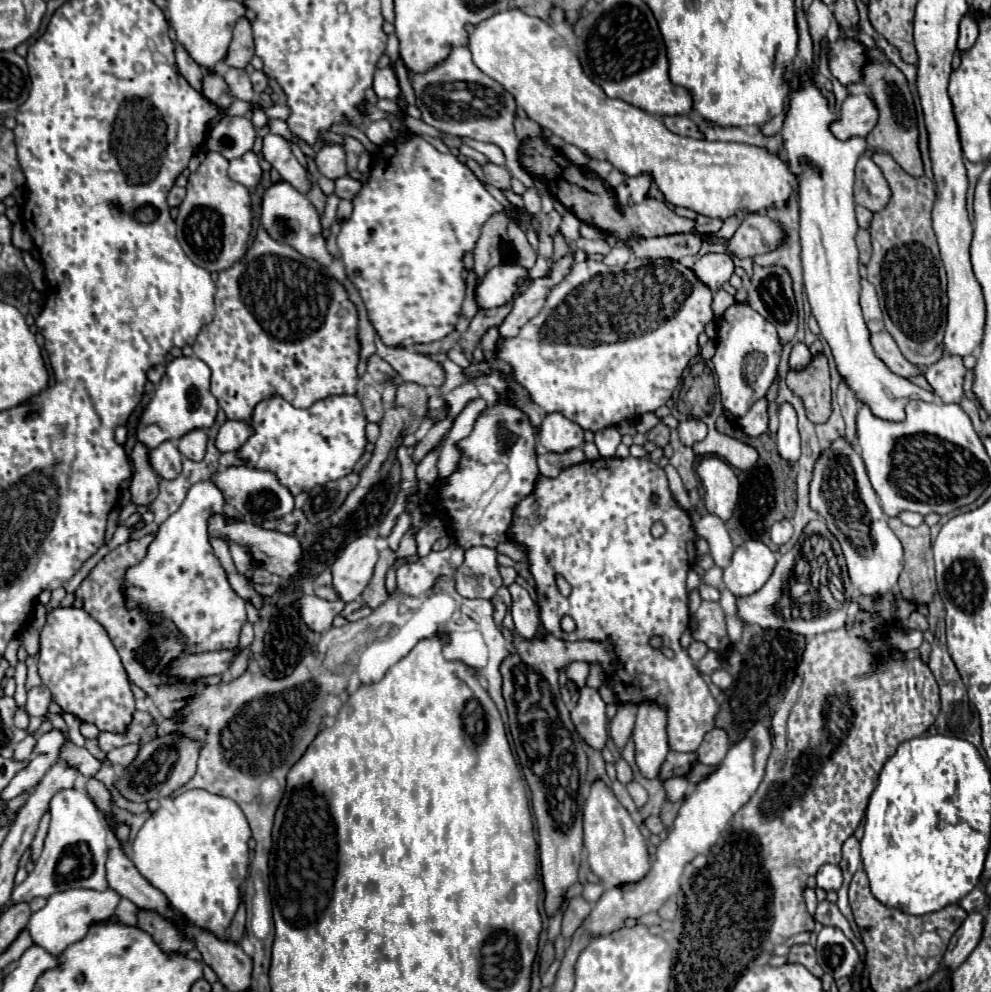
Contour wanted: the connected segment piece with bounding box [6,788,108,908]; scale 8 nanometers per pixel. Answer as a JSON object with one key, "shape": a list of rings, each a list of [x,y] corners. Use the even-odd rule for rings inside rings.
{"shape":[[[64,788],[54,794],[50,800],[50,828],[44,842],[42,856],[36,862],[34,872],[28,878],[14,886],[12,896],[8,900],[8,908],[18,902],[30,902],[36,896],[48,898],[50,894],[64,892],[70,888],[92,888],[106,890],[106,852],[108,852],[108,826],[102,820],[98,808],[90,800],[90,796],[78,788]]]}

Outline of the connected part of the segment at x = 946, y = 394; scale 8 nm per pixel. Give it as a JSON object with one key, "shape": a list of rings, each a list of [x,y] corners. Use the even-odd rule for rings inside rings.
{"shape":[[[940,358],[936,364],[924,370],[928,384],[932,386],[934,394],[942,402],[960,402],[964,396],[962,380],[966,368],[962,366],[962,358]]]}

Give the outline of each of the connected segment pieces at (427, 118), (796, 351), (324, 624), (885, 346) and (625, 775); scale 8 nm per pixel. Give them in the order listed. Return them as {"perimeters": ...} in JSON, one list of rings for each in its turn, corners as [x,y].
{"perimeters":[[[[466,46],[450,50],[448,58],[432,66],[428,72],[412,74],[412,88],[416,94],[416,108],[422,112],[422,120],[444,134],[472,138],[480,142],[496,144],[504,150],[506,168],[510,174],[524,182],[526,188],[534,188],[534,178],[526,174],[518,162],[518,138],[514,134],[516,102],[496,80],[488,78],[472,62]]],[[[796,344],[792,348],[792,354],[790,354],[790,366],[792,366],[792,370],[804,368],[810,360],[812,360],[812,354],[810,354],[806,344]]],[[[304,596],[300,598],[300,602],[296,602],[296,606],[300,606],[300,614],[310,630],[326,632],[332,626],[332,620],[336,618],[336,614],[344,608],[344,602],[340,600],[330,602],[318,596]]],[[[886,330],[876,332],[876,334],[870,334],[870,342],[872,342],[872,348],[874,348],[876,356],[878,356],[894,374],[908,378],[908,376],[912,376],[912,374],[918,372],[918,368],[916,368],[914,364],[910,364],[910,362],[902,356],[902,352],[900,352],[900,348],[896,346],[894,338],[892,338]]],[[[618,760],[616,762],[616,772],[618,772],[618,780],[626,786],[628,782],[632,782],[632,768],[624,762],[624,760]]]]}

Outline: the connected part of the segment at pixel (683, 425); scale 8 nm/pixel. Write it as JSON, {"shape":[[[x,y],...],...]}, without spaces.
{"shape":[[[692,418],[692,420],[684,420],[678,424],[678,436],[680,436],[680,442],[684,446],[692,446],[692,444],[704,440],[706,432],[708,432],[708,428],[702,420]]]}

